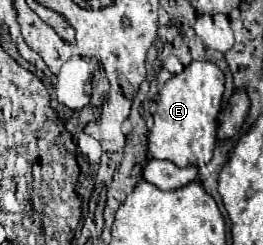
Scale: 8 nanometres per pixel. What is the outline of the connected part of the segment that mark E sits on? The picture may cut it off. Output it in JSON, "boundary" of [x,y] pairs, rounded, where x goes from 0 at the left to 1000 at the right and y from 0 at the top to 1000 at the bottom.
{"boundary":[[[730,249],[684,306],[662,306],[608,371],[608,404],[593,412],[601,453],[586,461],[586,518],[563,551],[563,616],[586,649],[654,657],[669,682],[715,682],[753,665],[791,665],[806,649],[806,616],[821,600],[821,478],[837,461],[852,380],[852,306],[844,290],[791,249]]]}

